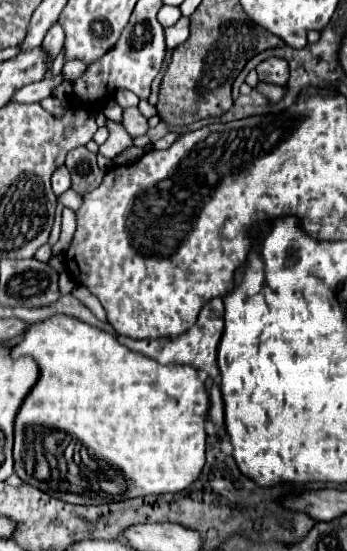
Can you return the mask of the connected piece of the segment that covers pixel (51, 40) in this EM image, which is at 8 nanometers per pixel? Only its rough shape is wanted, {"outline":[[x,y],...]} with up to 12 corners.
{"outline":[[56,23],[46,33],[42,49],[46,51],[46,67],[62,51],[64,31]]}

